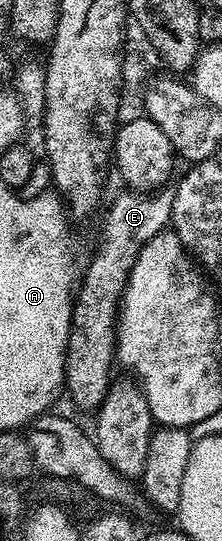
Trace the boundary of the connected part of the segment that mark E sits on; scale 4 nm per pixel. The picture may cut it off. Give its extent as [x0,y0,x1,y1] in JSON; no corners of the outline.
[64,190,174,412]

